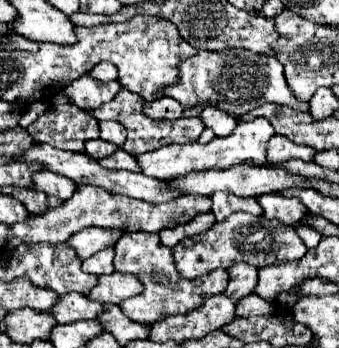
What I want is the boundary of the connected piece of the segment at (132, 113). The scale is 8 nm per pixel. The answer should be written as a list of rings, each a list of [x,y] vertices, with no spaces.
[[[120,89],[120,93],[116,93],[116,97],[112,101],[108,101],[106,105],[90,111],[98,121],[104,119],[112,119],[118,121],[126,127],[128,131],[128,139],[122,145],[124,151],[128,151],[130,155],[140,155],[146,151],[154,151],[160,149],[164,145],[172,145],[172,143],[196,143],[200,133],[204,131],[204,123],[200,121],[200,117],[182,117],[176,121],[152,121],[146,113],[144,113],[144,99],[138,93],[132,93],[128,89]]]

